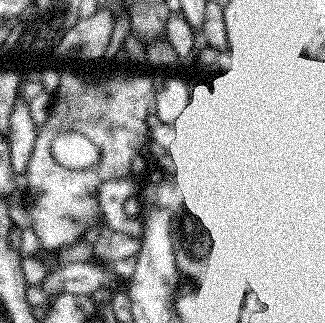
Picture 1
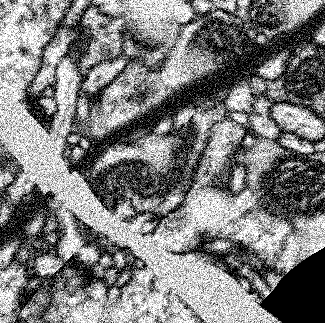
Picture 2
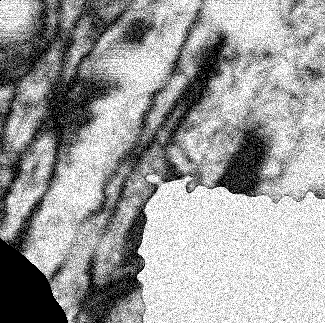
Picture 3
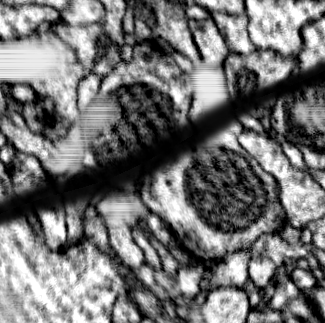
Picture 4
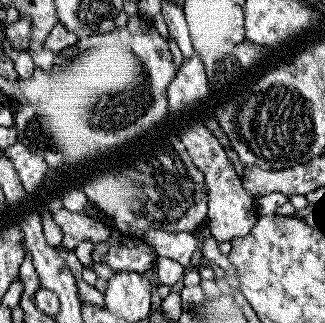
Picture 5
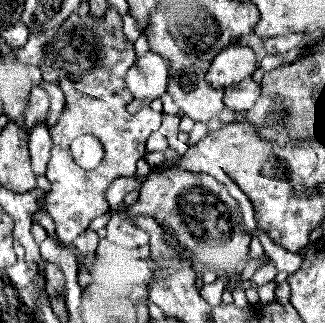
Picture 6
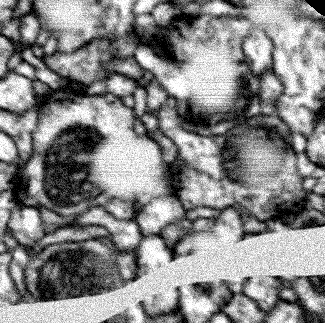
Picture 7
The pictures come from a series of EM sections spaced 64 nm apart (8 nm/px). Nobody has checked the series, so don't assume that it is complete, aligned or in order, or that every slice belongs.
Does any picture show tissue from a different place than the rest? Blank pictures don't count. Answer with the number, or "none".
3

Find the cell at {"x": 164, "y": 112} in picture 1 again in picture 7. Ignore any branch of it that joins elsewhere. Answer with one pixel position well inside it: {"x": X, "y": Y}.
{"x": 226, "y": 228}

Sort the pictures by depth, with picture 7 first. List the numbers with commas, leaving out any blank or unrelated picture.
7, 4, 5, 2, 6, 1

